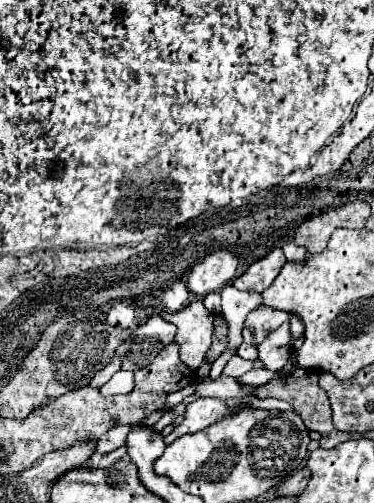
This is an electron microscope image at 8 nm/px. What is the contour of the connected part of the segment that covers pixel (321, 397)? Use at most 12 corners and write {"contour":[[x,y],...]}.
{"contour":[[318,373],[288,375],[254,389],[258,399],[282,399],[310,431],[320,447],[332,449],[352,433],[332,427],[326,391]]}

